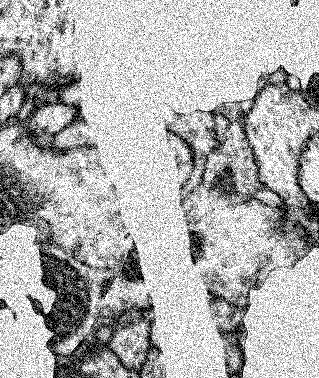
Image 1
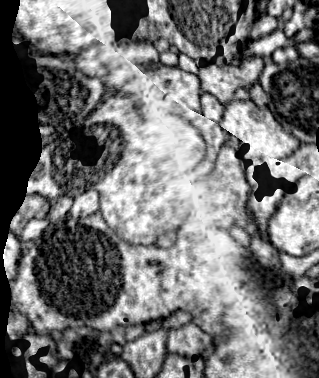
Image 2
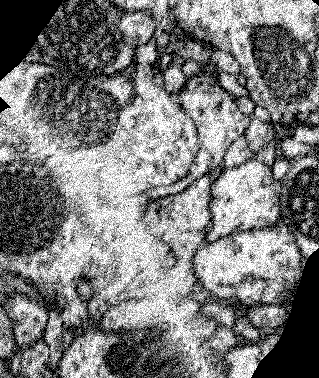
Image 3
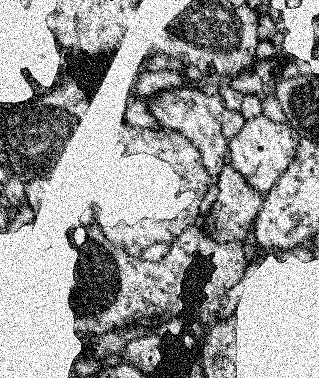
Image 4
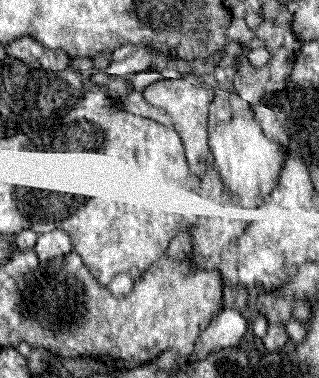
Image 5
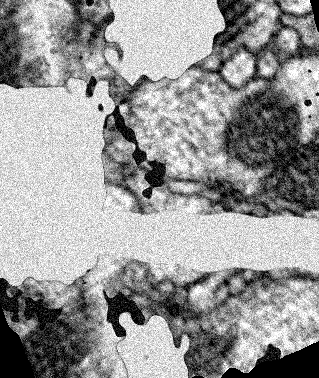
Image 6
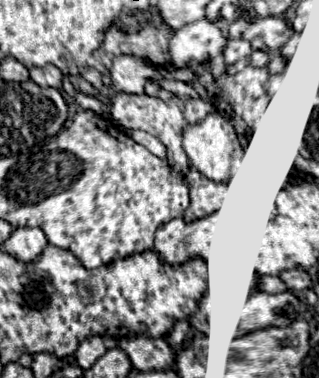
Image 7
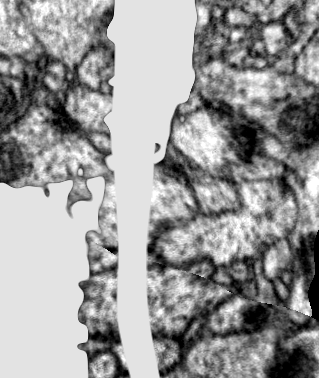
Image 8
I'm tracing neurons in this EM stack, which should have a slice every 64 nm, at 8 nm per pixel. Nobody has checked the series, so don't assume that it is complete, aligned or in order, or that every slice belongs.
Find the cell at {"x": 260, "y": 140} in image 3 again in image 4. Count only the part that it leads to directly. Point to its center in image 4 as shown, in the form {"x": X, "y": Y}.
{"x": 234, "y": 101}

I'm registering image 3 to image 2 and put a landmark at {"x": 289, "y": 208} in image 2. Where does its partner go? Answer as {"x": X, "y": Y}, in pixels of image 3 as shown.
{"x": 229, "y": 249}

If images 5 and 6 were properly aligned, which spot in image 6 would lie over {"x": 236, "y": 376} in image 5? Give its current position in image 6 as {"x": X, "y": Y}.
{"x": 26, "y": 65}

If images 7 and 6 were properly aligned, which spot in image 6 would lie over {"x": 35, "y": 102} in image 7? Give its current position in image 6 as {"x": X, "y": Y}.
{"x": 292, "y": 198}

